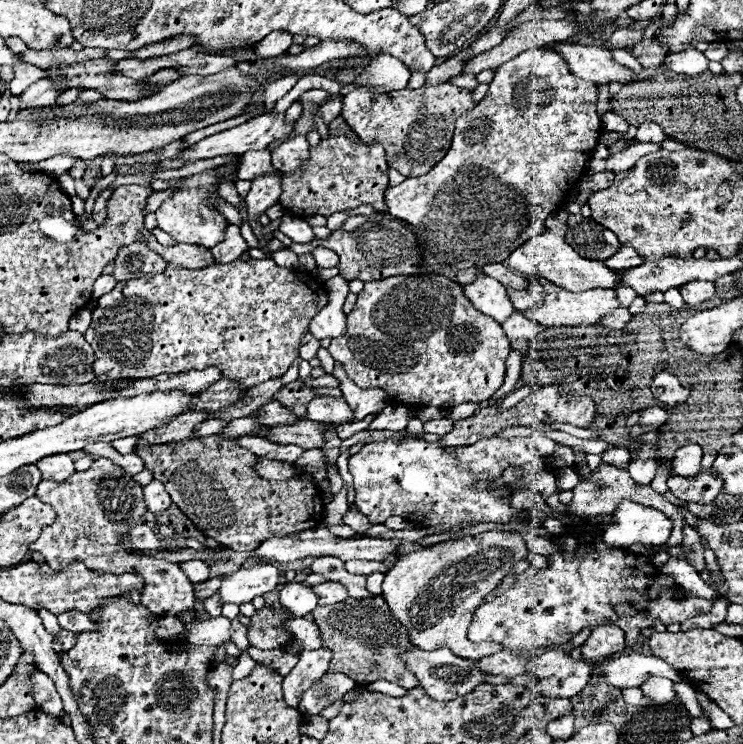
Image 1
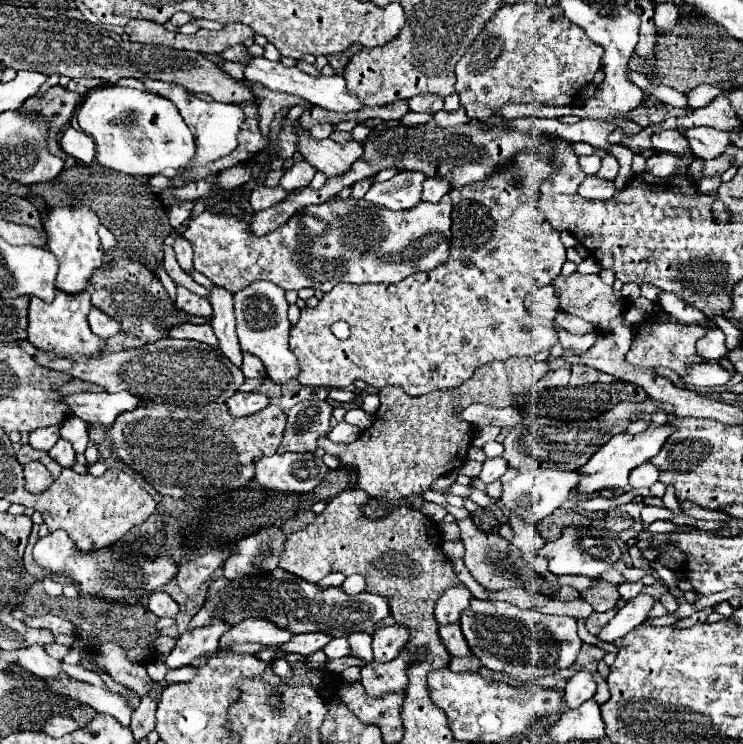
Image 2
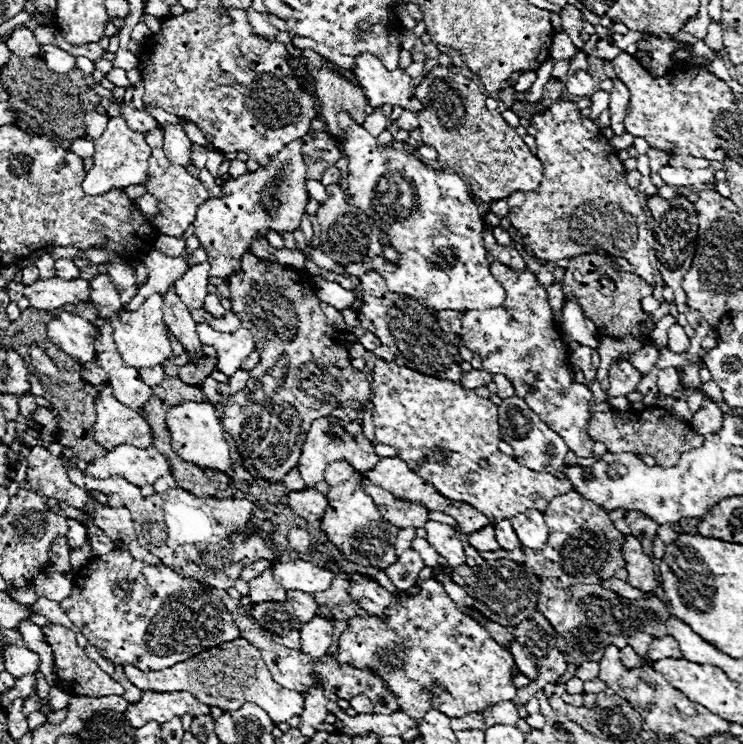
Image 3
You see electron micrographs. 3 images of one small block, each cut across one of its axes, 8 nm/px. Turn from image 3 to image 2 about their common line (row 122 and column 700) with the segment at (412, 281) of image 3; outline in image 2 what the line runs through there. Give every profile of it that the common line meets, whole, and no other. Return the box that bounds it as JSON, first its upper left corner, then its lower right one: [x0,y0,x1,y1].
[696,328,726,360]

